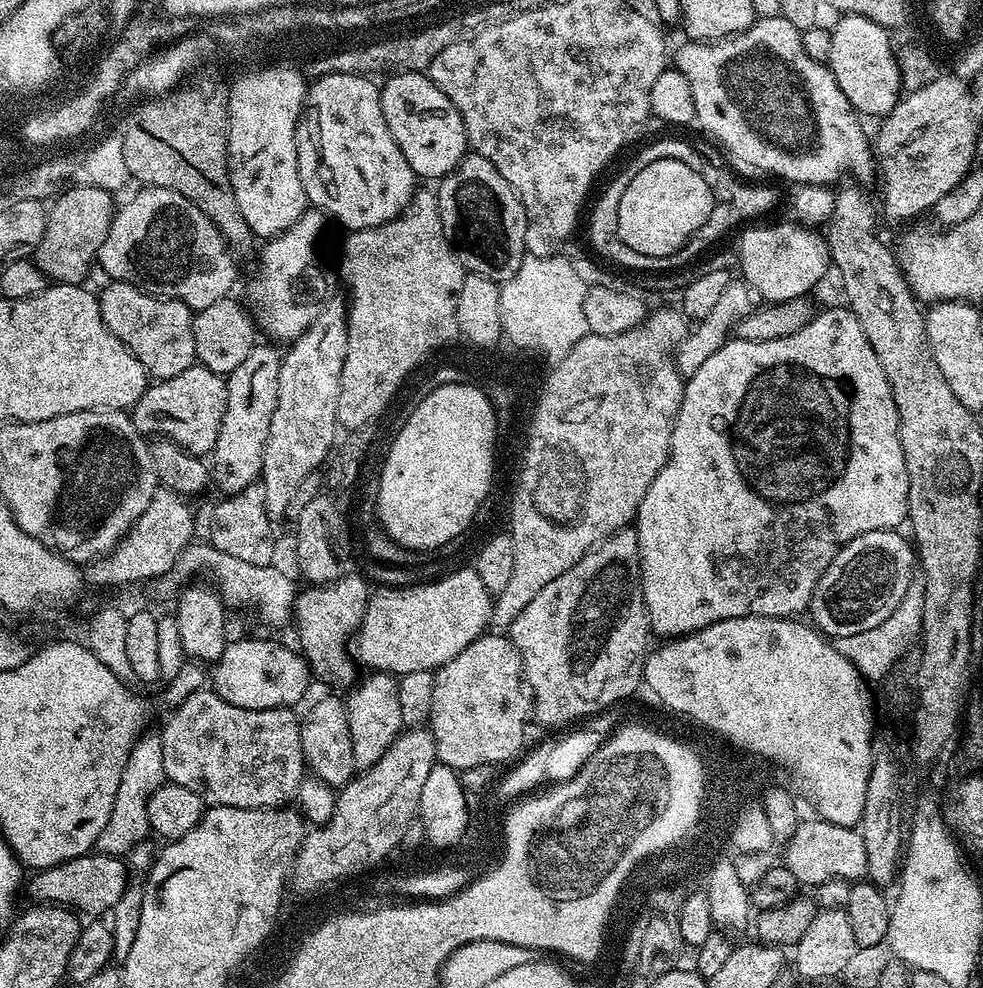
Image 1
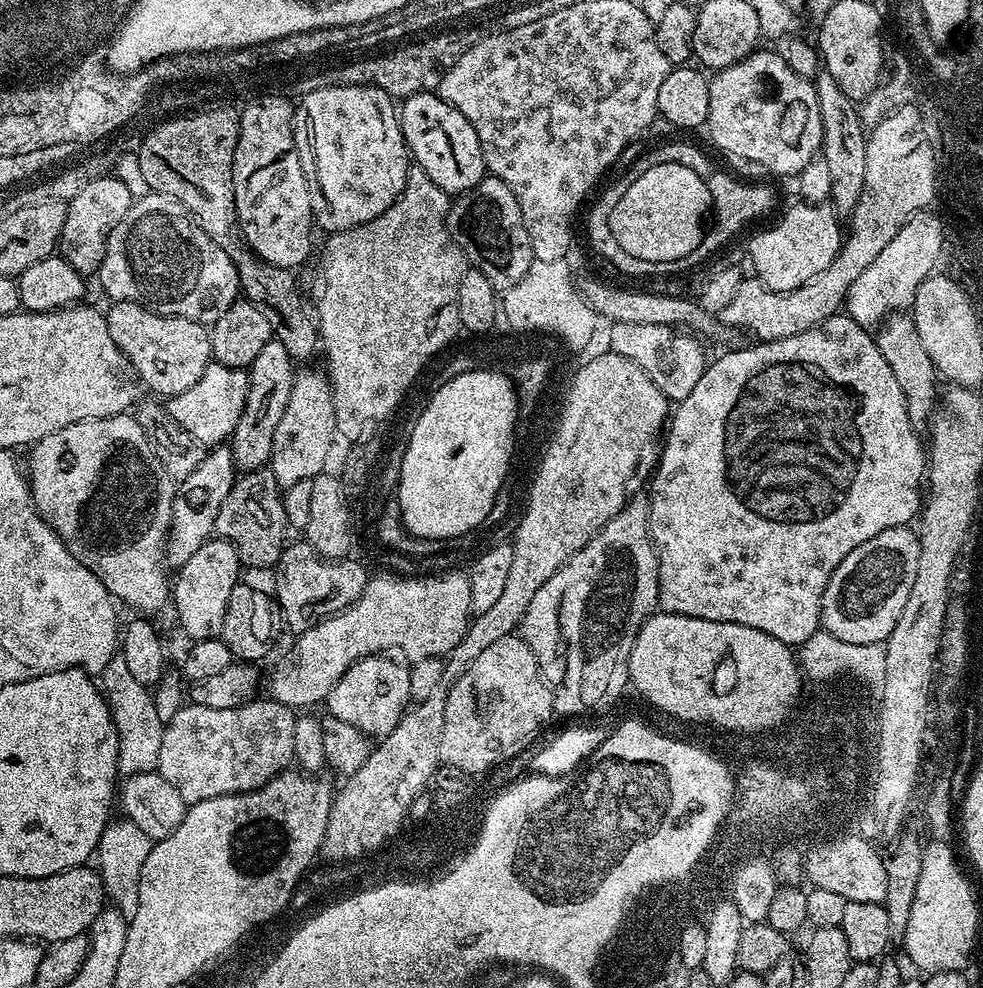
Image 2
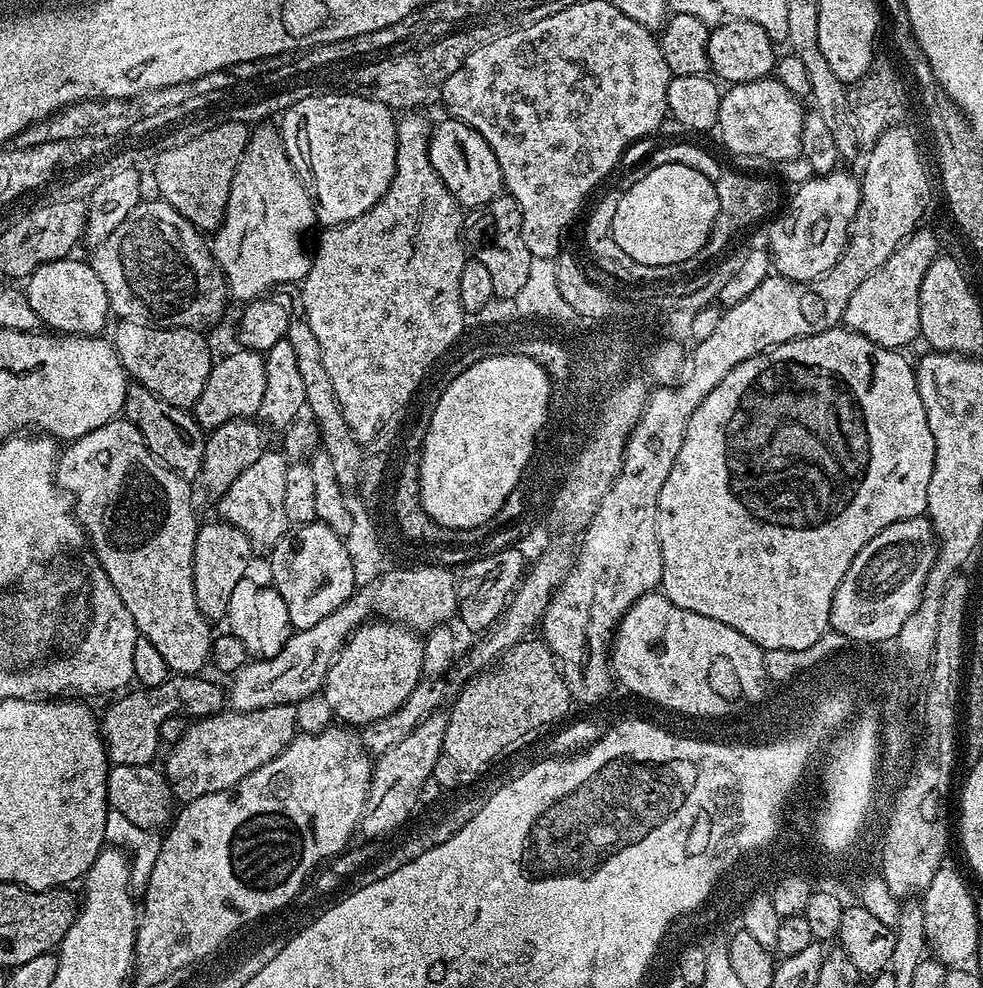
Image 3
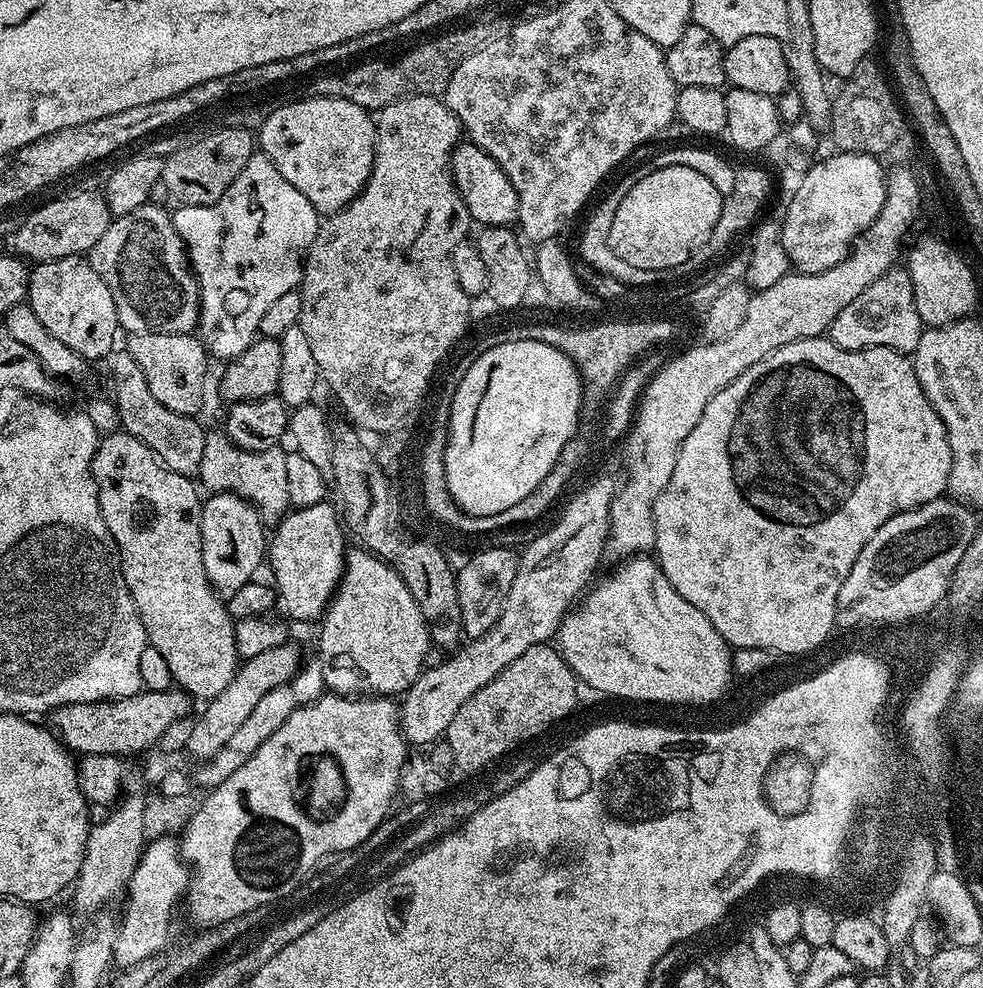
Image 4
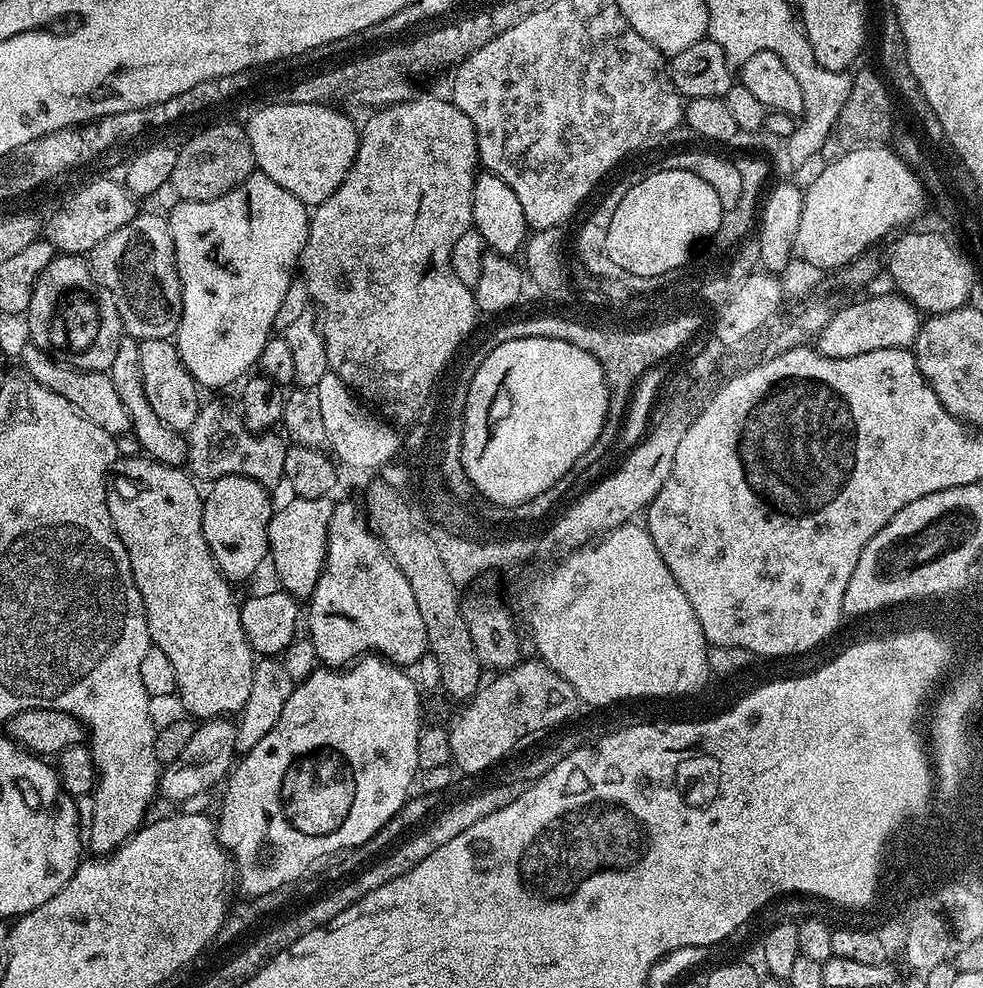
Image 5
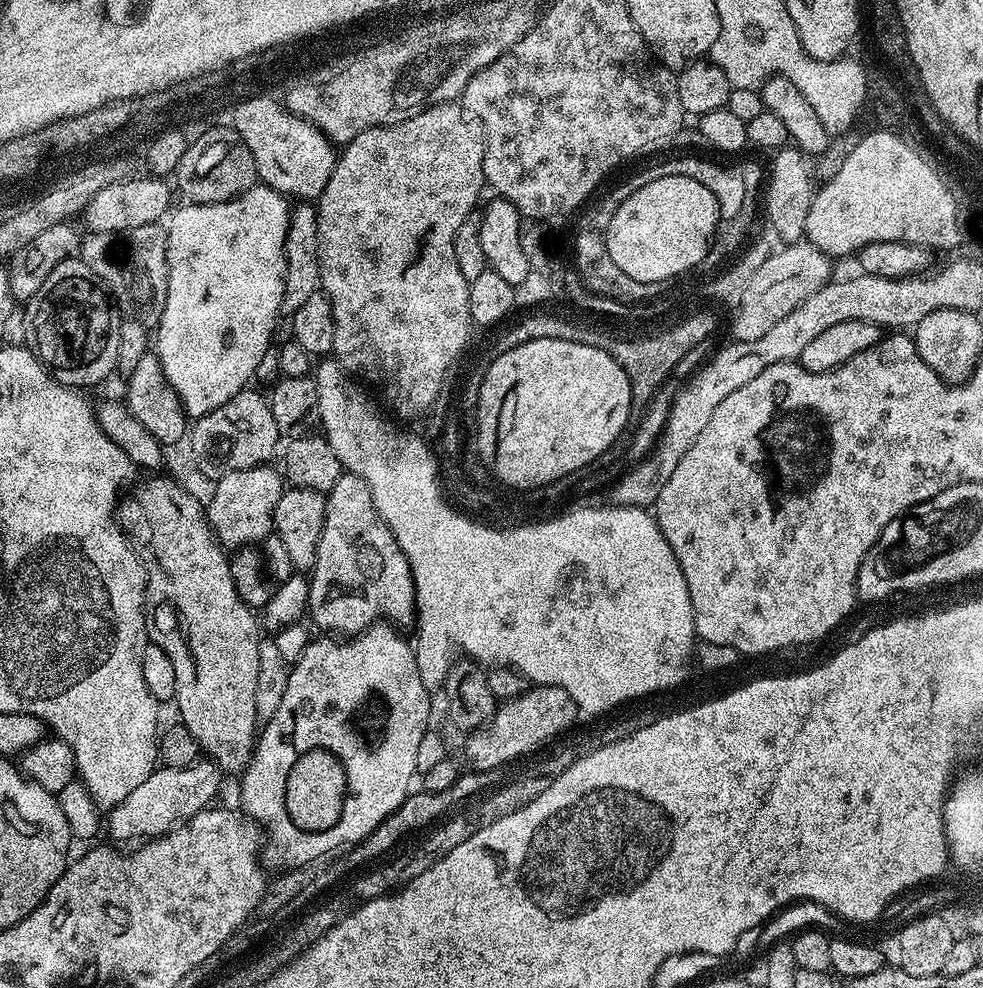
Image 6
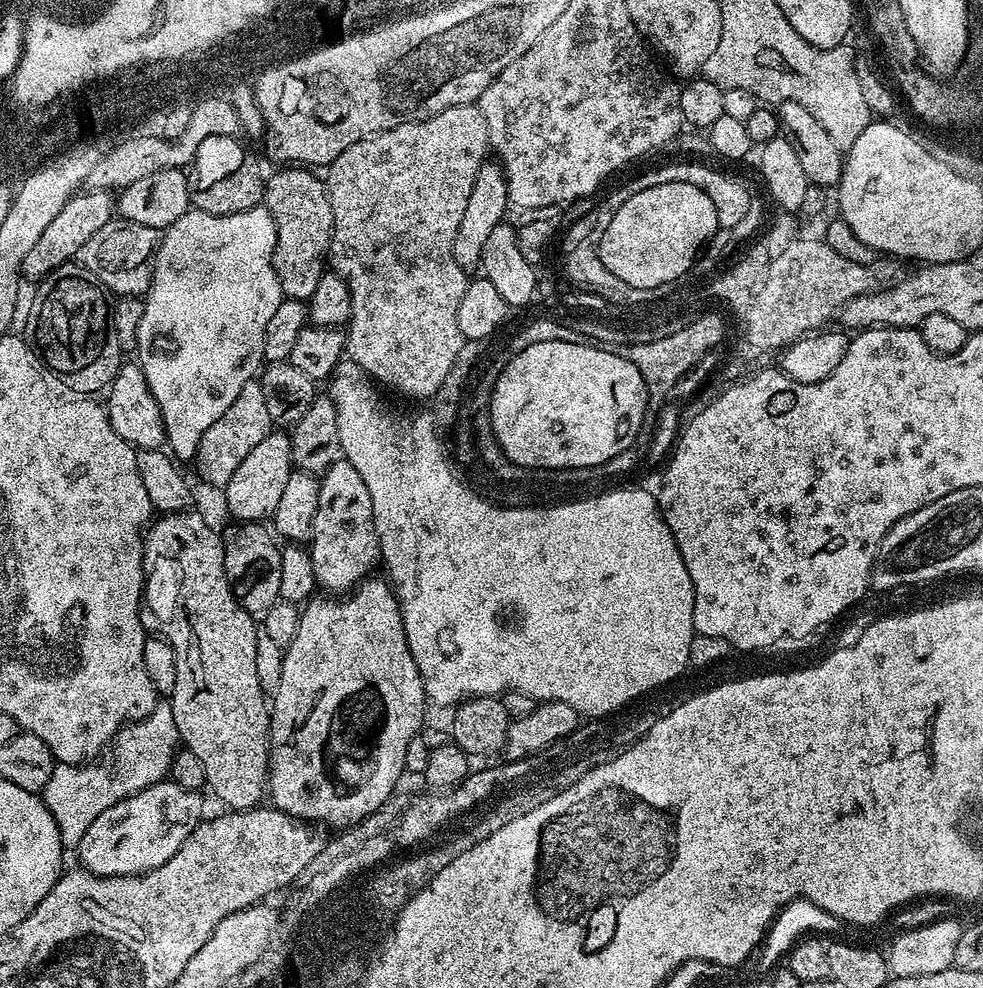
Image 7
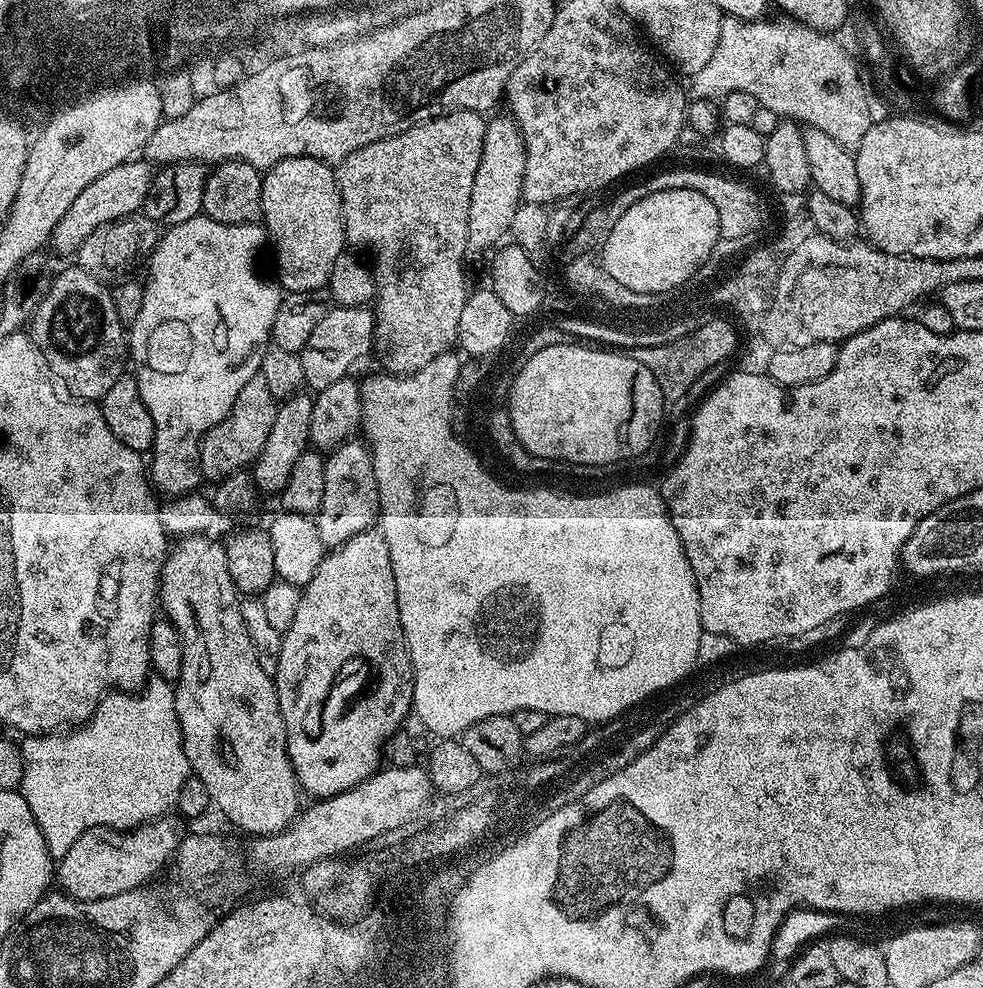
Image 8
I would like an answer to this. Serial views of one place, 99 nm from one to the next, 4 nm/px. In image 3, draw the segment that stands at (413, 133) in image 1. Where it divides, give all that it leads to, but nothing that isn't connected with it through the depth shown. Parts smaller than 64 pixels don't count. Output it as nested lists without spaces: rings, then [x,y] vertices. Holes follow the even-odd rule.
[[[444,118],[440,125],[437,123],[432,129],[428,153],[438,178],[442,178],[446,190],[450,190],[461,209],[481,208],[495,196],[501,195],[504,179],[498,166],[498,158],[494,158],[494,150],[486,146],[486,138],[482,138],[478,130],[466,126],[460,120]]]

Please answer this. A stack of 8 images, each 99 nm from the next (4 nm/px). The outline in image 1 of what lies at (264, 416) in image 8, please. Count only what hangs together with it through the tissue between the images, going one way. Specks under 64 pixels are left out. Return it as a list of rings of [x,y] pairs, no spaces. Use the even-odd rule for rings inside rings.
[[[260,482],[246,486],[242,490],[225,495],[224,500],[220,500],[212,508],[212,517],[208,520],[207,543],[212,544],[222,554],[231,554],[232,557],[238,558],[242,562],[250,562],[254,566],[266,566],[272,564],[274,558],[272,555],[276,552],[276,540],[272,537],[272,526],[274,520],[268,516],[266,506],[266,495]]]

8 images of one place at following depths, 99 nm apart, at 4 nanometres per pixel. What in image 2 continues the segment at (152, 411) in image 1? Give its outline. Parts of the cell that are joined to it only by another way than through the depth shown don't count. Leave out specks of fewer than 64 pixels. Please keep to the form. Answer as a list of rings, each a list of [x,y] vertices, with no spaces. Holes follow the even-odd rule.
[[[211,363],[202,370],[202,378],[190,386],[190,390],[182,390],[182,394],[169,396],[166,400],[166,407],[169,414],[202,446],[220,446],[231,437],[231,434],[238,424],[238,418],[242,418],[242,410],[246,406],[248,397],[248,373],[243,368],[232,368],[228,364]]]

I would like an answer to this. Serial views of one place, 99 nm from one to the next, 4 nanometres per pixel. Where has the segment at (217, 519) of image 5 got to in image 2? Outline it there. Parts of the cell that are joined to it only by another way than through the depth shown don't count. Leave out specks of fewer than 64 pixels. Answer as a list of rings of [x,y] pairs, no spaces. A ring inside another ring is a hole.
[[[213,537],[186,558],[186,562],[174,576],[174,585],[170,592],[171,601],[176,604],[176,616],[180,619],[180,628],[189,636],[189,641],[215,640],[221,635],[225,621],[226,606],[233,593],[234,586],[241,583],[242,565],[236,547],[228,540]]]

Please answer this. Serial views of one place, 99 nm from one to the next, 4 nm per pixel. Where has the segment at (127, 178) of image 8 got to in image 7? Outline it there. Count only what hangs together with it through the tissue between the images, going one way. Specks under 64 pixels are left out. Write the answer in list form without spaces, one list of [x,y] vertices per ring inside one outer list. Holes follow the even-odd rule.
[[[84,190],[71,196],[66,206],[62,206],[62,210],[58,210],[56,217],[51,220],[50,226],[42,230],[38,242],[34,242],[33,248],[27,252],[20,267],[23,279],[39,282],[63,264],[73,263],[79,257],[82,246],[86,246],[86,242],[90,242],[90,238],[94,238],[94,234],[98,234],[98,230],[113,219],[114,196],[111,191]]]

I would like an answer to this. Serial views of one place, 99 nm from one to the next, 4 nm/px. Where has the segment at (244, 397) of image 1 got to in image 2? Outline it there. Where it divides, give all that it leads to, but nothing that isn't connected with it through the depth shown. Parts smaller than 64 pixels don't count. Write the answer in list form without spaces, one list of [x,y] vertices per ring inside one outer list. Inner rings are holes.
[[[272,339],[262,346],[258,358],[247,369],[248,373],[248,397],[246,406],[242,410],[242,418],[238,418],[236,429],[230,437],[232,457],[237,469],[241,473],[254,472],[257,468],[263,468],[271,458],[271,446],[274,442],[274,430],[282,419],[283,411],[290,400],[291,386],[297,376],[292,356],[282,346],[282,342]]]

